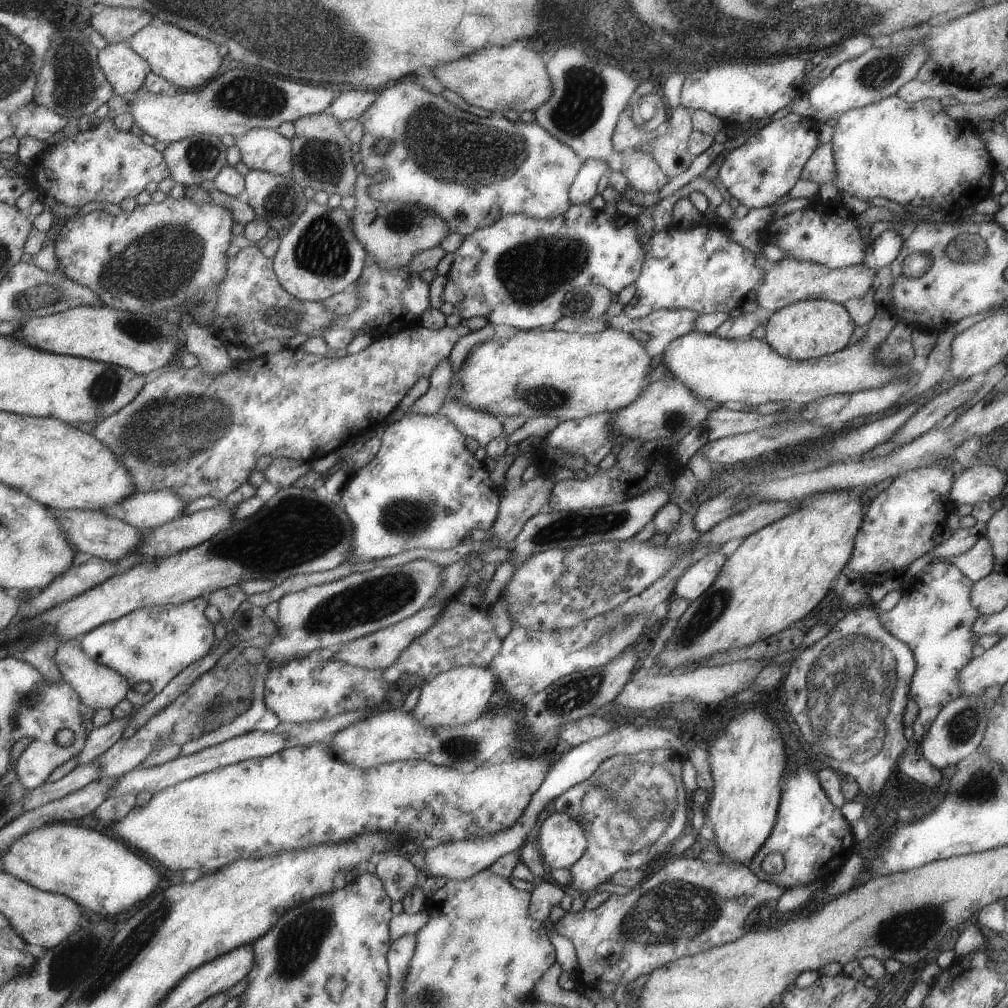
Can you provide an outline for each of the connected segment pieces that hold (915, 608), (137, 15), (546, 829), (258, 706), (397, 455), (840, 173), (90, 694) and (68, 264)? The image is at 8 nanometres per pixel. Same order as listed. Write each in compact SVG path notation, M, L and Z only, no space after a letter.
M929 558L920 566L925 570L924 576L903 587L903 596L894 608L879 613L882 626L904 642L915 656L917 667L910 683L910 699L919 708L912 726L914 743L928 734L944 705L962 695L960 670L974 658L973 650L979 639L972 630L979 615L972 606L972 580L964 576L957 566L941 558Z
M106 7L102 12L91 15L91 25L96 32L104 36L108 44L127 43L133 34L142 30L146 25L152 22L152 14L142 9L133 9L126 7Z
M556 812L542 822L539 832L540 852L551 869L571 868L584 856L588 846L582 824L564 812Z
M255 669L254 676L254 700L252 706L240 714L238 718L234 718L229 723L224 723L218 730L212 732L204 732L198 740L191 740L181 746L180 755L190 755L217 744L222 744L231 738L246 734L252 731L271 731L274 730L281 722L278 716L266 708L264 702L265 696L265 680L266 671L263 669Z
M436 413L432 415L406 414L404 418L400 419L400 422L394 422L390 424L382 435L382 446L378 451L378 454L374 456L372 462L369 462L364 466L352 473L348 484L341 492L342 507L348 513L350 517L353 529L354 529L354 542L352 542L352 554L348 556L350 564L358 564L358 562L371 562L372 560L381 560L388 556L395 556L400 552L406 550L412 550L414 548L431 548L434 550L450 550L454 546L463 542L463 539L467 537L471 530L490 530L492 524L496 520L499 513L499 504L501 501L502 487L498 486L490 478L490 463L487 461L480 461L474 457L474 453L470 452L465 445L465 434L462 434L456 424L452 420L448 420L447 416Z
M897 94L888 96L881 100L880 102L875 102L868 104L866 106L856 108L856 110L847 110L837 117L836 125L833 126L833 153L834 160L836 164L836 174L834 184L840 192L848 192L850 196L857 196L860 200L866 200L866 198L873 198L875 196L880 196L882 198L888 198L902 204L904 206L920 206L930 207L933 206L934 211L949 210L954 208L955 202L962 196L966 194L978 195L978 198L993 196L992 193L992 180L996 173L995 166L993 164L993 159L988 152L985 141L981 136L979 128L966 121L954 120L944 111L944 107L941 102L936 99L924 99L914 104L907 103L902 100Z
M84 635L76 636L72 640L66 640L62 642L56 651L55 662L58 666L60 674L64 680L76 690L76 694L80 696L80 702L85 710L92 708L94 711L106 708L106 710L113 710L113 708L124 698L130 697L130 692L127 684L127 680L116 670L108 668L100 662L96 662L84 654L80 642L82 642Z
M170 195L160 203L152 201L147 205L137 205L132 211L122 211L119 215L113 215L104 212L100 207L92 207L83 210L78 215L66 218L63 227L61 228L60 236L56 237L54 244L54 252L56 258L60 261L57 267L66 278L71 278L72 282L78 282L80 286L85 286L96 292L98 296L98 303L110 308L118 309L121 311L128 311L131 313L152 312L157 315L162 315L166 310L173 311L178 306L194 306L188 308L188 312L194 317L198 318L198 322L208 322L212 320L212 316L216 314L216 304L218 304L218 286L224 280L228 257L226 250L230 246L230 239L232 238L232 228L234 228L234 217L230 214L228 208L215 204L214 202L202 202L196 204L190 198L170 198Z

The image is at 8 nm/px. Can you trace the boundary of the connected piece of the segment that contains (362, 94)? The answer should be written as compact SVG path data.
M346 90L346 92L340 92L324 112L342 122L353 118L356 120L376 102L379 93L376 90Z

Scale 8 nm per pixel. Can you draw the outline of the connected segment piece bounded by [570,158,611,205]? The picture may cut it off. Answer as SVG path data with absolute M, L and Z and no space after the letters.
M596 158L585 160L580 168L576 180L570 187L570 200L572 205L588 205L598 194L600 178L611 171L610 166L604 160Z

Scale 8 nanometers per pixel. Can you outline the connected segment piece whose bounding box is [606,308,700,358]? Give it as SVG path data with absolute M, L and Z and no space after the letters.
M688 308L660 309L644 318L632 319L624 313L617 316L606 315L606 324L625 333L642 330L644 334L648 334L649 339L644 343L644 348L652 358L664 352L664 348L678 336L696 331L698 316L698 312Z

